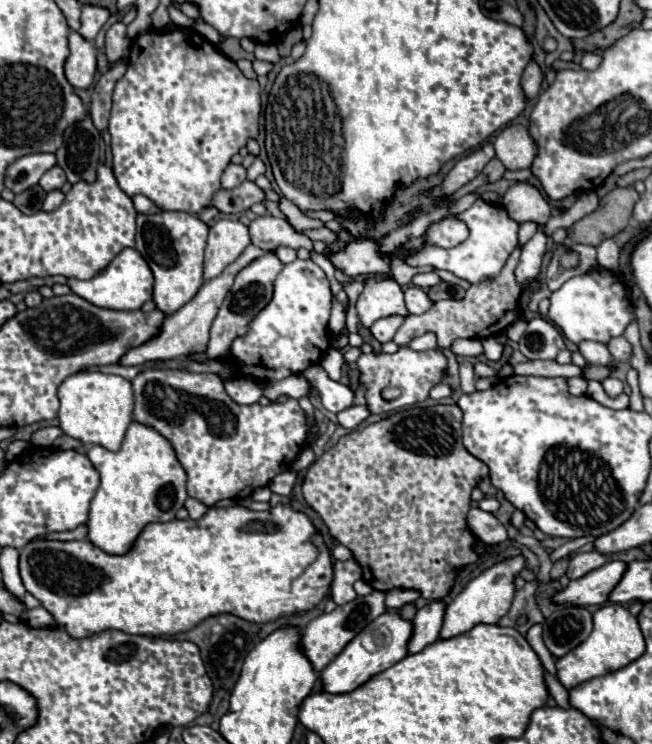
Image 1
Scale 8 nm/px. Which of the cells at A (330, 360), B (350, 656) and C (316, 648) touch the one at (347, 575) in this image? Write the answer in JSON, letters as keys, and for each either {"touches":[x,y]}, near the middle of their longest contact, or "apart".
{"A":"apart","B":"apart","C":{"touches":[347,601]}}

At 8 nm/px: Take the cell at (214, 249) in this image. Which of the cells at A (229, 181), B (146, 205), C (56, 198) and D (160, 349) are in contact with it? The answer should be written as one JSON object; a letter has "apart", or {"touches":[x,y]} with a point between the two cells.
{"A":"apart","B":"apart","C":"apart","D":{"touches":[229,263]}}

